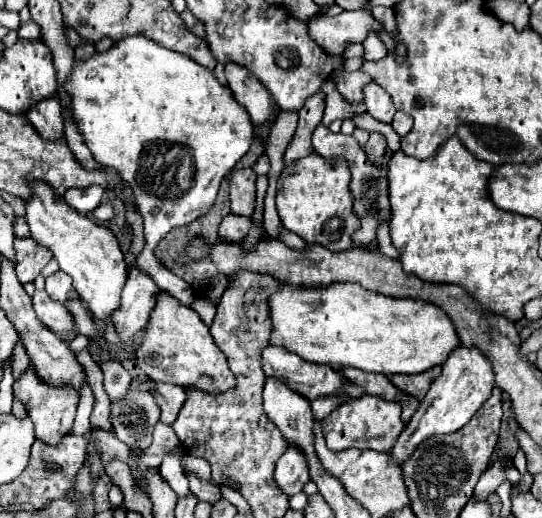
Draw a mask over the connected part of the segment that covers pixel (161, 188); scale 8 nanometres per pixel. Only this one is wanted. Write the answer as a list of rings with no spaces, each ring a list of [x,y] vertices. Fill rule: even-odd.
[[[143,35],[125,37],[117,41],[113,49],[95,53],[89,61],[75,61],[75,69],[65,87],[73,99],[77,129],[95,161],[113,167],[129,183],[135,195],[137,209],[145,221],[145,247],[137,255],[137,267],[149,273],[163,291],[171,293],[183,305],[191,305],[195,299],[191,285],[163,267],[153,255],[155,245],[159,245],[173,227],[189,225],[211,209],[223,177],[239,163],[253,143],[249,113],[237,103],[231,89],[221,85],[203,65],[183,53],[165,49]]]

